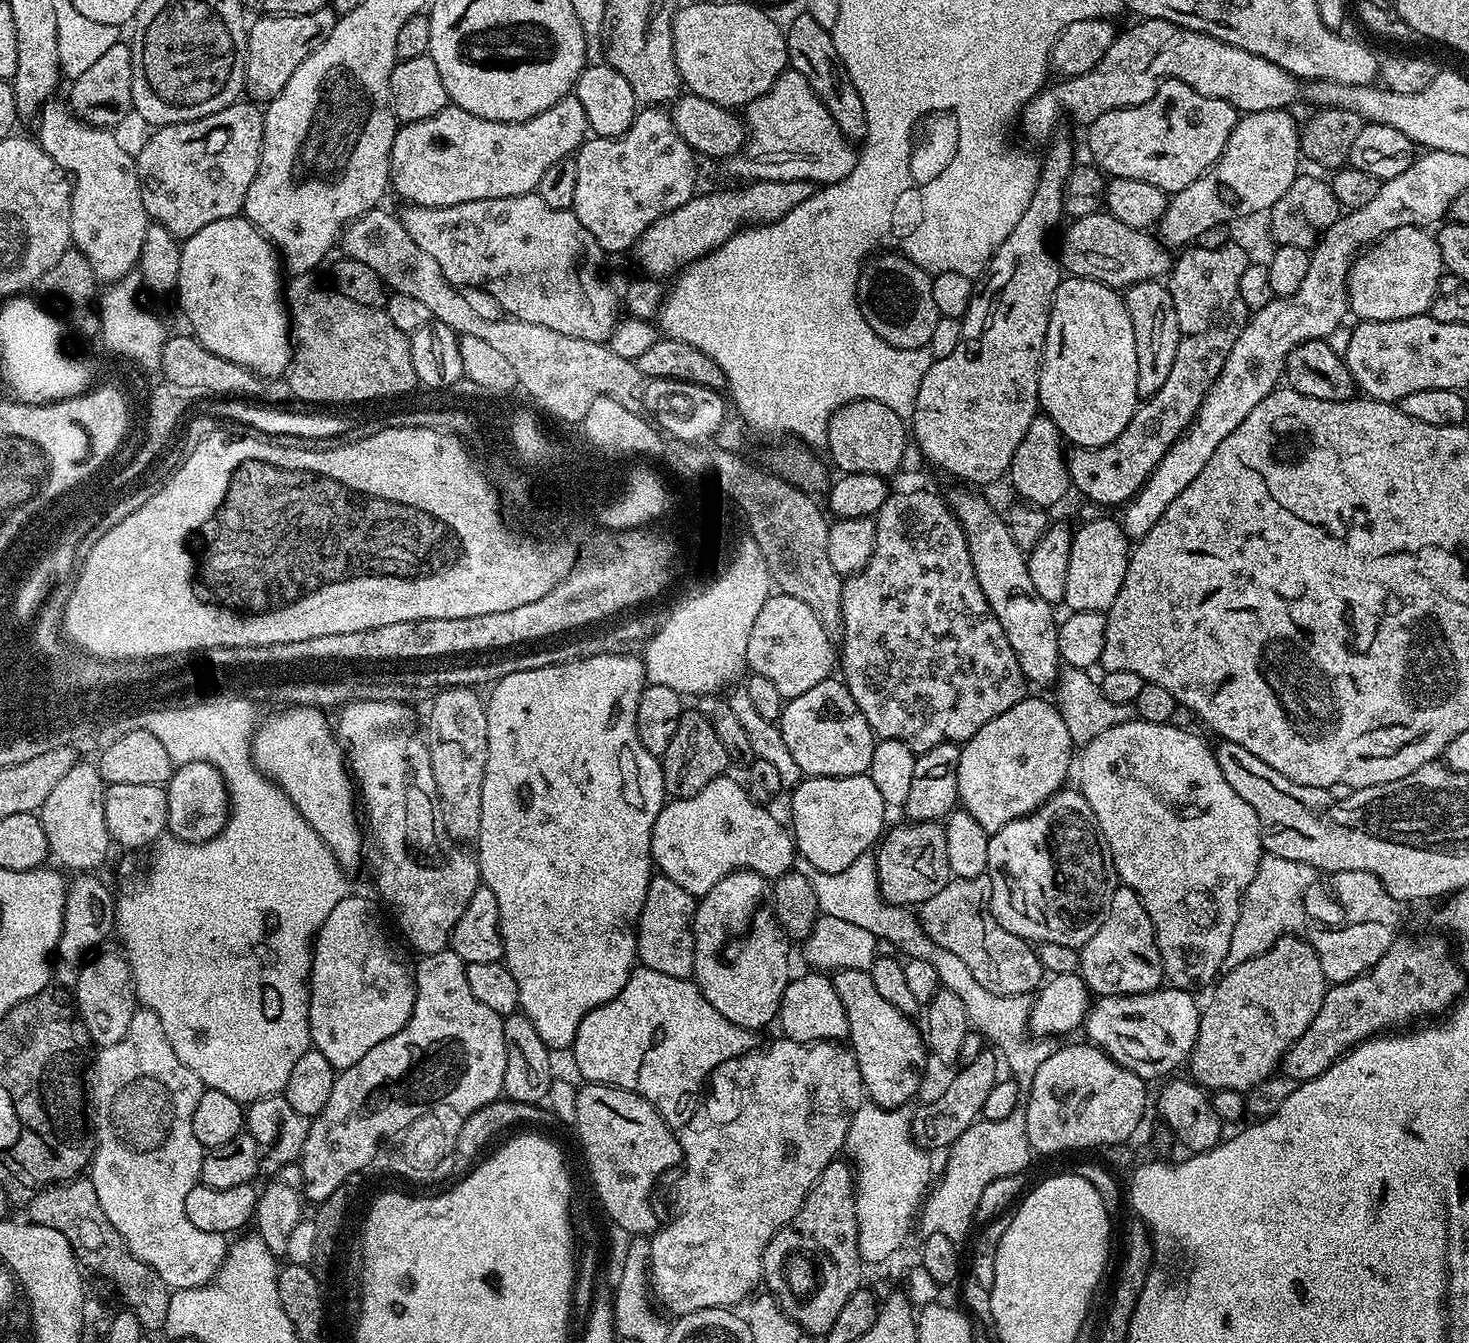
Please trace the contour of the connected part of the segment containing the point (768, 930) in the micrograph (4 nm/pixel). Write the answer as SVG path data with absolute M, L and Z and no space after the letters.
M747 870L726 874L726 878L719 880L714 886L714 890L710 890L706 895L699 897L696 906L696 917L692 919L692 933L694 934L694 970L692 976L694 977L694 983L700 987L700 992L706 998L706 1002L710 1002L710 1006L714 1006L714 1010L718 1010L718 1014L722 1014L722 1018L734 1022L738 1028L759 1030L759 1028L766 1027L771 1020L773 1023L777 1019L780 1011L780 999L790 979L790 973L788 973L788 947L790 947L790 941L781 930L780 923L776 920L776 912L772 909L769 881L756 872Z

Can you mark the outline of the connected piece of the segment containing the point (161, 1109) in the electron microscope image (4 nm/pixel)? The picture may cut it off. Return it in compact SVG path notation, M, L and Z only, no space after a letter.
M137 1007L134 1018L130 1018L130 1030L126 1030L126 1038L122 1038L122 1042L114 1042L114 1046L100 1048L97 1053L97 1056L96 1053L94 1056L96 1069L93 1072L91 1069L90 1072L90 1108L94 1113L94 1139L96 1142L96 1149L92 1152L90 1179L94 1191L98 1193L98 1202L102 1206L102 1210L106 1210L106 1218L110 1218L114 1230L118 1230L118 1234L122 1234L132 1255L137 1256L139 1260L146 1262L146 1266L155 1270L158 1278L162 1278L162 1282L166 1282L169 1289L197 1288L203 1284L209 1284L216 1277L219 1268L224 1265L230 1244L229 1241L224 1241L227 1240L225 1233L198 1230L198 1226L194 1226L194 1222L190 1222L190 1218L186 1218L186 1194L190 1194L190 1190L194 1190L194 1186L200 1183L200 1171L206 1151L198 1142L198 1138L194 1138L194 1106L198 1106L200 1092L197 1089L180 1088L179 1074L164 1068L164 1060L170 1062L176 1060L174 1046L170 1046L170 1038L166 1038L166 1030L162 1030L162 1022L158 1018L158 1014L154 1014L149 1008Z

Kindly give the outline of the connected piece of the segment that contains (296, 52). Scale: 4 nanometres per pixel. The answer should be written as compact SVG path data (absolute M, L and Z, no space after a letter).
M331 7L319 8L310 14L297 16L261 15L256 25L248 28L248 57L244 63L244 92L253 101L267 102L275 98L290 82L290 74L302 66L302 62L334 30L338 16Z

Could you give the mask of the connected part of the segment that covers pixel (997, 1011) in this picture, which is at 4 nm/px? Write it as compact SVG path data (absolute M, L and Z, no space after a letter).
M797 855L794 861L795 871L810 878L810 886L814 886L814 894L818 898L821 913L830 918L842 918L853 926L862 926L862 930L870 930L877 941L889 940L896 948L905 952L905 957L914 960L930 962L938 970L941 985L949 988L962 1002L966 1002L968 1023L975 1031L984 1037L989 1045L998 1049L999 1055L1008 1063L1011 1075L1021 1089L1027 1090L1034 1082L1034 1074L1046 1058L1054 1051L1054 1044L1048 1038L1030 1038L1028 1019L1032 1009L1033 997L1029 994L1002 994L996 996L986 986L978 983L978 978L970 974L970 969L962 958L957 958L951 950L934 943L918 923L917 917L912 916L907 907L902 904L887 904L880 892L880 883L876 873L875 855L859 856L853 864L846 866L838 874L817 872L816 867L806 857Z

